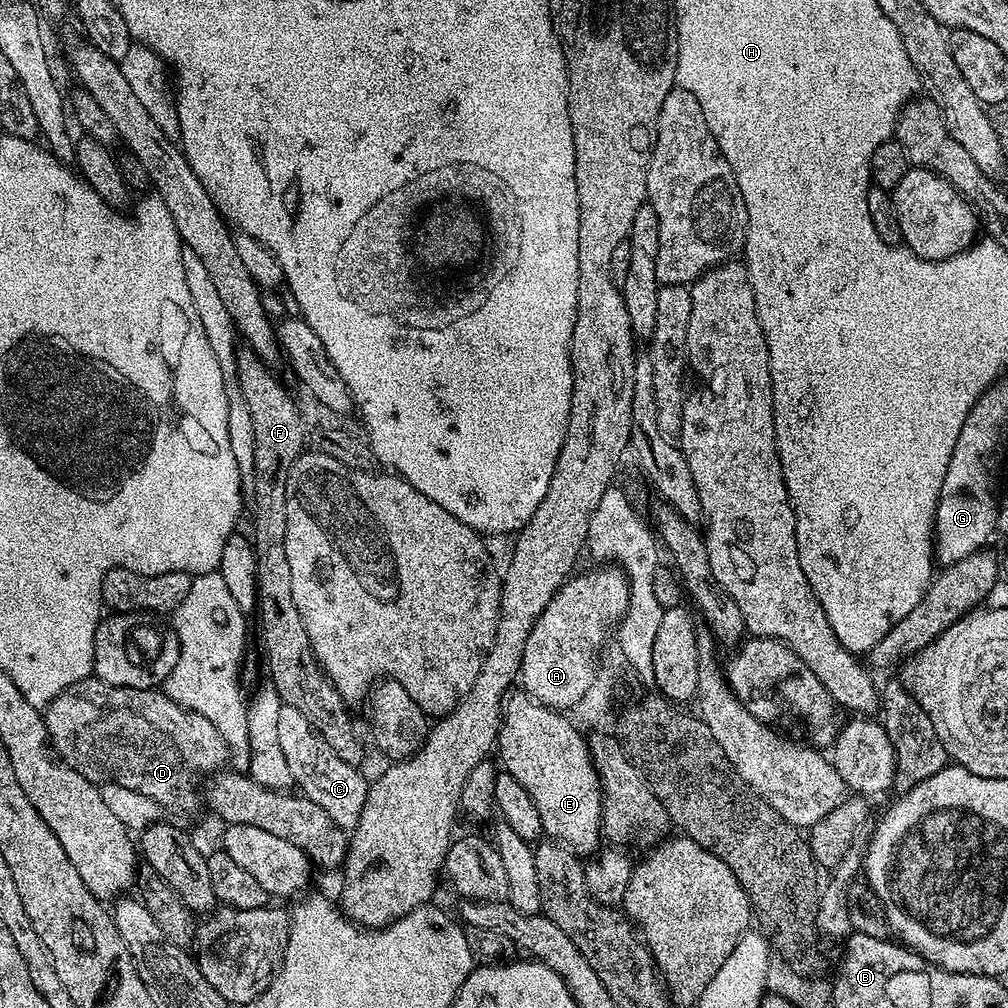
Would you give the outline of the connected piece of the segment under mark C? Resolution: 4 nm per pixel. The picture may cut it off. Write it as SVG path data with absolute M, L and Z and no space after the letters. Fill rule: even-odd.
M281 704L278 710L278 739L282 745L282 755L286 758L286 766L290 766L290 774L295 787L310 802L322 806L337 828L351 830L356 827L358 818L362 814L362 806L366 806L366 794L369 781L364 780L361 769L355 764L342 762L330 746L306 722L305 716L294 706Z

